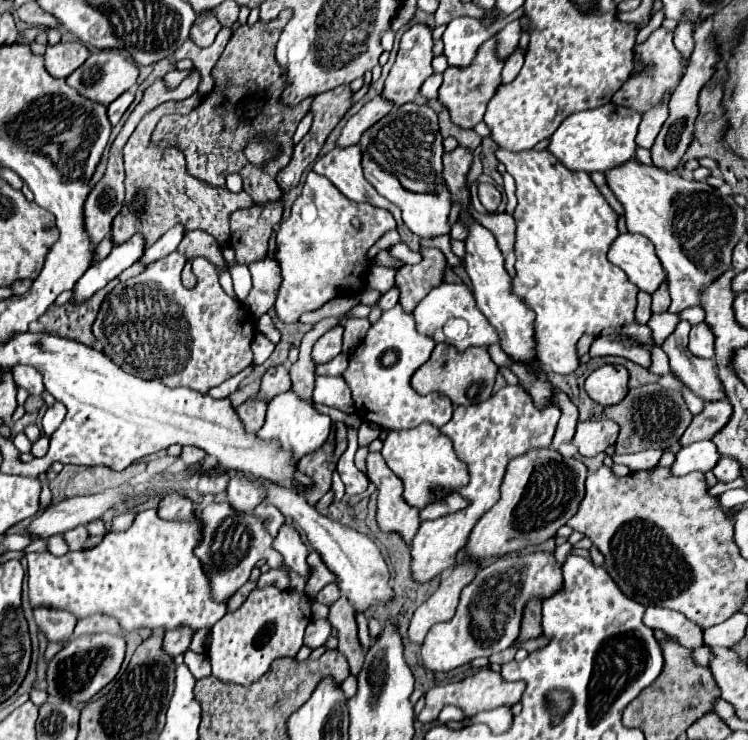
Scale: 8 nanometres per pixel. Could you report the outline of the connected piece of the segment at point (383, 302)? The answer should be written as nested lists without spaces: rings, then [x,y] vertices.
[[[390,288],[390,290],[380,298],[378,308],[380,308],[382,312],[386,312],[386,310],[394,308],[394,306],[396,306],[396,302],[398,302],[398,290],[396,290],[396,288]]]

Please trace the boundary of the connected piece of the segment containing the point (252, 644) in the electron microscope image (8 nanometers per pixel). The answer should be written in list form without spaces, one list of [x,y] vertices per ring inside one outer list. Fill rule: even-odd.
[[[256,588],[250,592],[246,602],[232,614],[226,614],[222,620],[218,620],[210,630],[210,648],[208,658],[212,662],[212,674],[226,682],[226,684],[242,684],[250,686],[256,682],[277,658],[284,656],[296,656],[298,650],[304,646],[304,628],[310,622],[310,606],[304,596],[292,592],[292,590],[278,590],[278,588]]]

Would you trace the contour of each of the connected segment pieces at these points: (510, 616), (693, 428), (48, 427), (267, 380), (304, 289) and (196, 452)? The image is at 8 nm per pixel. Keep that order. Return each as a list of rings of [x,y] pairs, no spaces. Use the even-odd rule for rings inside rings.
[[[534,552],[534,554],[510,554],[504,558],[494,560],[492,564],[478,570],[474,580],[462,590],[460,604],[456,608],[456,614],[450,622],[436,624],[432,632],[428,632],[428,638],[422,644],[422,660],[424,666],[432,672],[450,672],[462,664],[468,664],[470,660],[478,656],[492,656],[496,652],[506,650],[520,634],[520,614],[524,610],[524,602],[532,596],[548,598],[552,596],[562,584],[560,566],[554,562],[552,554],[546,552]]]
[[[714,400],[714,402],[704,402],[704,408],[700,414],[696,414],[686,428],[686,434],[680,438],[680,446],[688,446],[698,440],[708,440],[716,430],[728,422],[732,414],[732,406],[728,400]]]
[[[56,402],[54,406],[50,406],[46,410],[44,416],[42,416],[42,430],[47,437],[51,436],[52,430],[56,426],[60,426],[60,422],[64,420],[64,416],[66,416],[66,408],[60,402]]]
[[[274,366],[266,370],[266,374],[262,376],[262,384],[260,384],[260,392],[266,396],[264,400],[272,400],[274,396],[288,392],[288,390],[290,390],[290,376],[284,366]]]
[[[308,170],[302,194],[292,204],[290,218],[278,226],[276,260],[282,268],[282,284],[274,304],[278,320],[294,324],[304,312],[320,308],[340,290],[348,292],[354,286],[360,290],[368,270],[368,248],[392,228],[396,228],[396,220],[386,208],[356,204],[344,198],[344,194],[340,194],[328,178]],[[354,218],[360,220],[360,226],[352,224]]]
[[[184,446],[182,448],[182,454],[180,454],[180,458],[184,460],[184,464],[192,464],[192,462],[202,462],[204,460],[204,450],[200,450],[200,448],[194,448],[194,446]]]

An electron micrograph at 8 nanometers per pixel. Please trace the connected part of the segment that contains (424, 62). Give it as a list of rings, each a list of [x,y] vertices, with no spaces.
[[[414,24],[400,38],[398,56],[396,56],[396,62],[394,62],[386,82],[384,82],[384,92],[382,94],[386,98],[390,98],[396,106],[402,106],[406,102],[426,104],[426,98],[420,96],[420,86],[430,74],[434,74],[430,62],[432,62],[432,34],[430,34],[430,28],[426,24]]]

